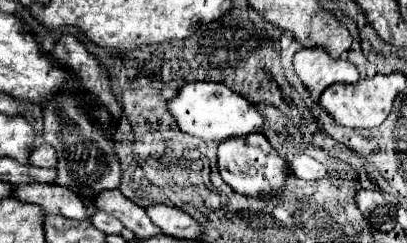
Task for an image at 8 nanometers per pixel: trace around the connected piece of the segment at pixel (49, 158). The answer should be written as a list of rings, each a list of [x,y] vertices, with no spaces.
[[[41,143],[37,151],[33,151],[33,165],[37,167],[57,167],[57,153],[51,145]]]

